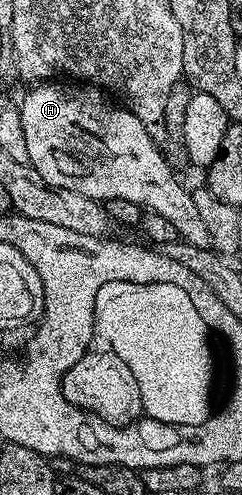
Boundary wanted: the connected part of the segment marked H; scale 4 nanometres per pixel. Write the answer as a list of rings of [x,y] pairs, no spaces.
[[[35,83],[24,95],[19,105],[21,127],[25,130],[27,161],[41,175],[41,179],[54,189],[72,189],[77,195],[85,195],[100,203],[125,199],[142,206],[148,213],[156,213],[169,219],[178,236],[193,247],[208,248],[211,245],[209,231],[201,223],[201,214],[191,198],[192,190],[186,189],[174,177],[173,167],[163,157],[163,150],[145,131],[145,123],[137,119],[122,104],[110,105],[104,90],[86,83]]]

